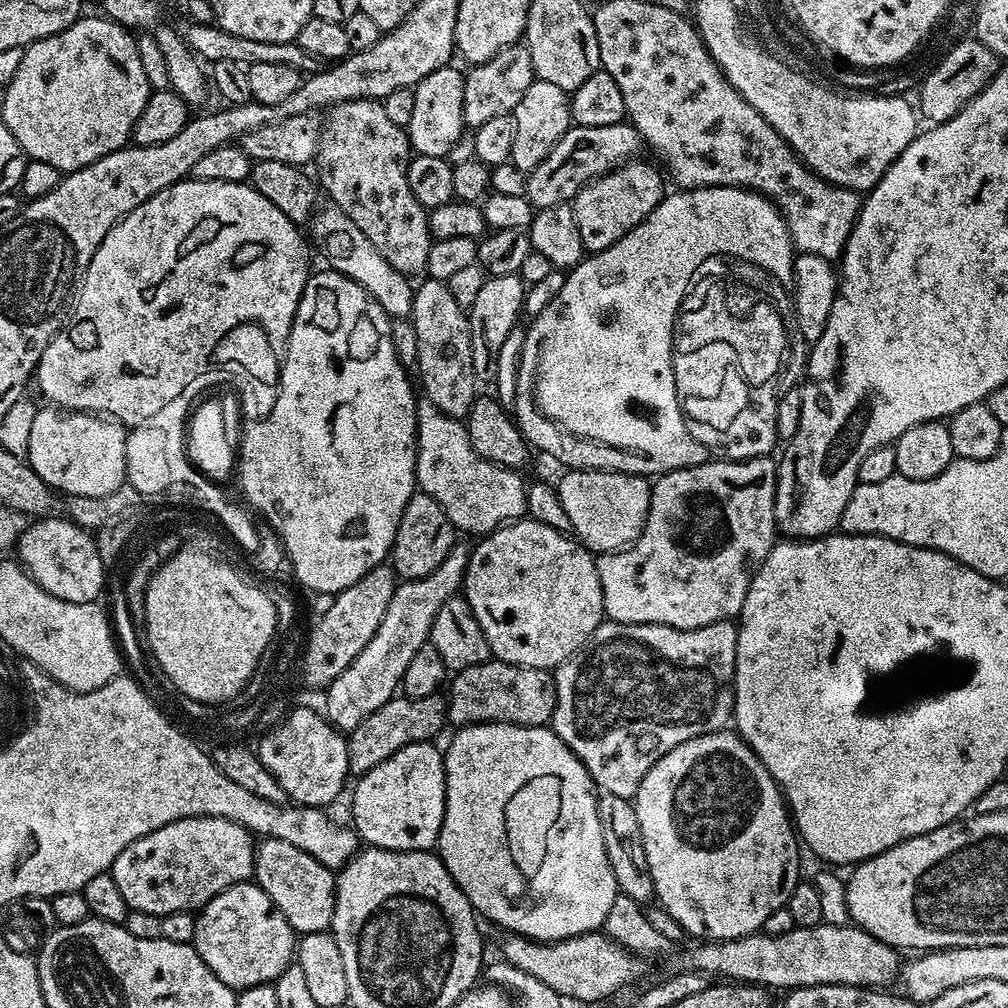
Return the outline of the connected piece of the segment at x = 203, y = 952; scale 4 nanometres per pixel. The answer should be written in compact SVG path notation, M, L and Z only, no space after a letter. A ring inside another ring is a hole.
M254 882L236 884L227 888L222 894L218 894L207 906L199 909L196 916L196 939L194 947L196 952L226 982L226 986L243 990L258 986L259 984L272 984L282 974L282 970L289 968L294 963L296 945L298 943L297 933L293 932L290 922L270 902L270 898Z

